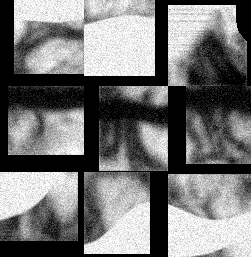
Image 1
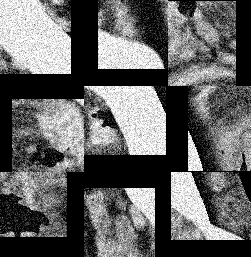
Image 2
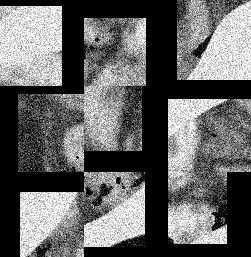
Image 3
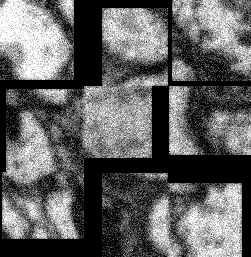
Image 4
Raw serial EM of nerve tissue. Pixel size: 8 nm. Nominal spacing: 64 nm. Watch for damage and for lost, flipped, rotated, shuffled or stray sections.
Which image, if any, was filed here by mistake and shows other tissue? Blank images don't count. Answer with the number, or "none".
2

